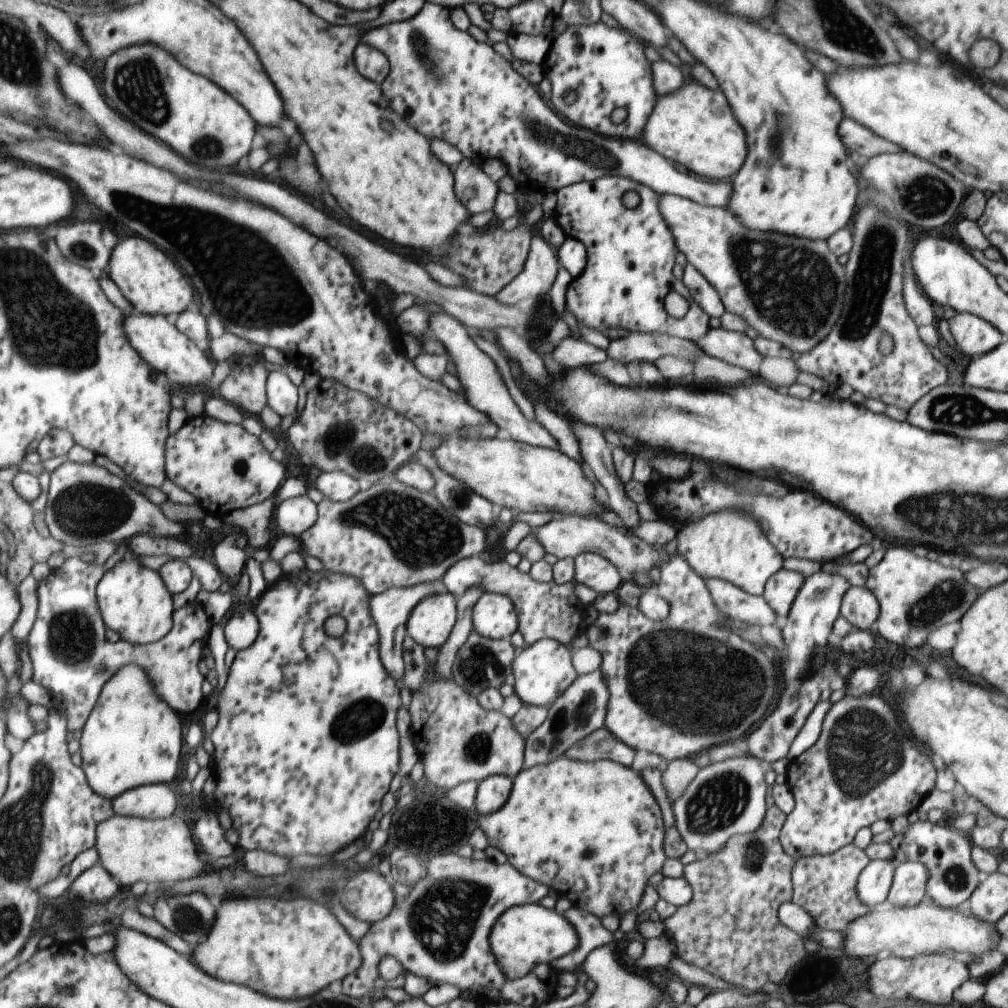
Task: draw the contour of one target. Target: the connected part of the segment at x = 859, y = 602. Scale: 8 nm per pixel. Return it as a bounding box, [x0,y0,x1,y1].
[841,586,880,630]

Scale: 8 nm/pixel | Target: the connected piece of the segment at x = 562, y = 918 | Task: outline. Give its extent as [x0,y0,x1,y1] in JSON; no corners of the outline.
[492,903,580,982]

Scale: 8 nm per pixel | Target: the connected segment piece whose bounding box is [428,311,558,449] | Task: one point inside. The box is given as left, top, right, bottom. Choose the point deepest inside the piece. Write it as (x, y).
(483, 387)

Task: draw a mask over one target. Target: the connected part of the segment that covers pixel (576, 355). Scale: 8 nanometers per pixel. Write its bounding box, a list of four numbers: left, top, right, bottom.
[554,337,608,368]

